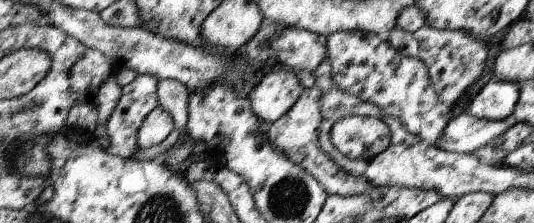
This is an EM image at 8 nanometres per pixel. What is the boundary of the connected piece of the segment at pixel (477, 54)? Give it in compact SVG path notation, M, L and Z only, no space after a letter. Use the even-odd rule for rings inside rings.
M427 25L414 33L395 27L388 32L387 42L398 54L418 58L426 64L438 98L448 106L454 106L466 88L472 86L484 74L489 51L483 39L477 39L466 32L432 29Z

